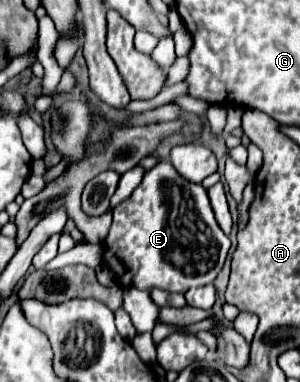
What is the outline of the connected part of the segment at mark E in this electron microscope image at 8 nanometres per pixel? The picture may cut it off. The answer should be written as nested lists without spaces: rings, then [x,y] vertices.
[[[161,161],[145,173],[145,179],[131,193],[131,197],[113,209],[113,223],[103,247],[103,263],[109,267],[121,287],[135,287],[139,291],[163,289],[167,293],[187,293],[191,287],[203,287],[215,281],[225,265],[231,241],[221,231],[221,227],[217,227],[203,185],[181,179],[169,161]]]

